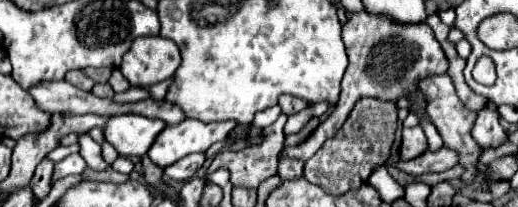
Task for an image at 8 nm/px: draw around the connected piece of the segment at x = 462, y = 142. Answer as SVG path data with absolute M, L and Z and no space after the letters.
M445 73L445 75L433 75L433 77L427 77L421 81L419 89L423 91L423 97L427 99L427 107L425 107L425 113L429 115L431 123L437 127L439 135L443 137L443 143L449 147L449 149L455 149L459 151L459 157L461 157L461 165L467 167L467 171L463 173L463 181L473 181L475 179L475 173L477 173L477 157L481 155L481 147L475 143L475 139L471 137L471 129L473 129L473 123L475 123L475 115L471 109L467 109L461 99L457 97L457 91L451 83L451 77Z

